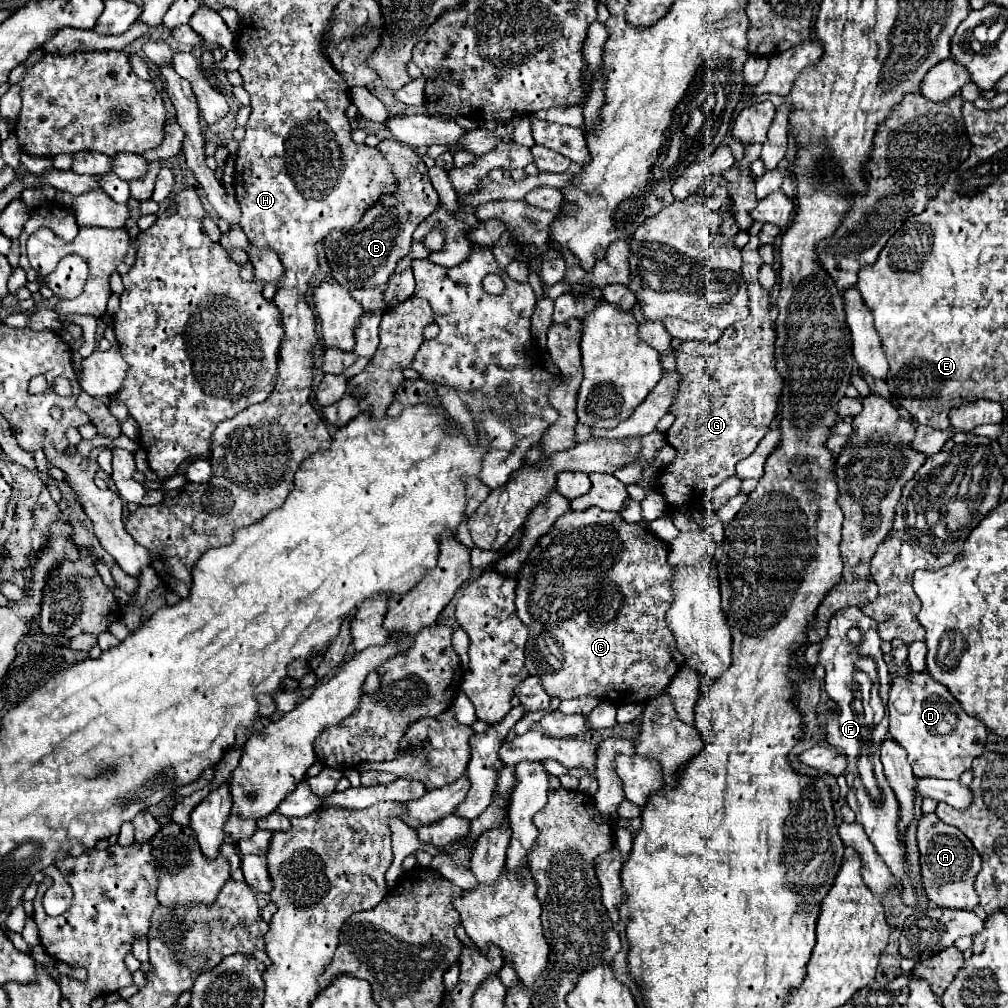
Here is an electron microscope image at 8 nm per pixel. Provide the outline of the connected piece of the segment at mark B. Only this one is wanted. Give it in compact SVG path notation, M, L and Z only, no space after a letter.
M391 140L391 142L379 142L379 150L395 170L395 176L399 180L399 192L395 196L385 198L377 206L369 208L367 214L363 214L361 222L349 228L345 238L323 240L323 250L331 266L331 274L335 282L339 286L345 286L347 290L379 288L387 284L399 260L411 252L415 228L439 206L439 194L431 186L427 166L413 148Z

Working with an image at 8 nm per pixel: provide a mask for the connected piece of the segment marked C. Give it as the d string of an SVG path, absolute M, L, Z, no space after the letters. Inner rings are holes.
M587 508L581 512L569 510L567 514L557 518L557 522L551 526L551 530L545 536L539 538L537 546L529 552L527 560L521 566L521 572L517 578L515 608L521 622L529 628L529 640L525 648L525 668L529 670L531 676L541 678L541 686L549 696L557 696L561 700L577 698L577 696L597 696L597 698L605 698L605 702L611 702L615 706L623 706L623 704L645 704L663 694L671 678L683 666L683 656L675 648L675 638L665 622L665 612L669 610L673 602L673 590L671 590L673 566L667 564L667 552L669 552L667 542L657 538L651 530L643 528L641 524L625 522L619 512L605 512L601 508Z

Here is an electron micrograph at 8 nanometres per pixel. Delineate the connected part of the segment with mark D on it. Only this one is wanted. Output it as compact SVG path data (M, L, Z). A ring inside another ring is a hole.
M927 672L913 674L905 684L891 686L889 736L905 748L915 778L959 780L959 776L971 768L971 762L985 750L987 732L987 726L967 716L949 690Z

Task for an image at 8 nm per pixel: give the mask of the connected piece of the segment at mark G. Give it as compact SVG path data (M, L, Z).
M749 234L749 244L741 250L743 254L743 276L751 296L751 314L747 320L741 320L729 326L717 342L699 342L689 340L683 342L677 350L677 372L681 374L681 388L675 396L671 412L677 416L673 426L667 430L667 442L675 448L675 460L663 468L663 476L657 476L657 486L663 490L661 496L671 510L687 512L691 508L691 492L711 492L723 480L735 474L735 466L739 460L747 458L757 442L769 432L771 420L777 416L779 398L781 398L781 374L775 370L775 310L771 308L771 294L759 284L757 272L763 266L763 258L759 256L761 242L757 236Z

